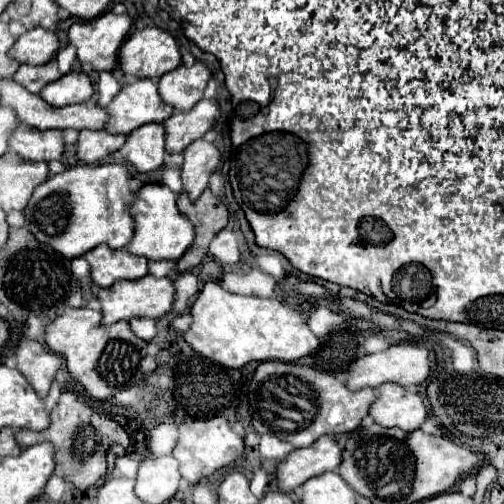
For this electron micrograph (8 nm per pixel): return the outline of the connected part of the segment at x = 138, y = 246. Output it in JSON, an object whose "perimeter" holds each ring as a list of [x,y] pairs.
{"perimeter":[[[146,183],[136,191],[132,203],[132,219],[134,219],[134,237],[128,243],[128,251],[134,255],[142,255],[146,259],[170,259],[178,261],[184,251],[194,241],[192,223],[178,211],[176,195],[160,183]]]}

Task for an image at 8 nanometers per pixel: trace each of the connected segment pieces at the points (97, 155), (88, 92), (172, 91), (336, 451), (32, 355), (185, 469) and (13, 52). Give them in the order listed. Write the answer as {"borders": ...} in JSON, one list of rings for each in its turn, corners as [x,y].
{"borders":[[[[82,129],[80,139],[78,139],[78,151],[76,157],[86,163],[96,163],[108,155],[112,155],[116,149],[124,145],[126,137],[124,135],[112,135],[108,131],[90,131]]],[[[68,73],[62,79],[48,83],[40,97],[50,103],[52,107],[66,107],[66,105],[74,105],[74,103],[84,103],[92,97],[94,89],[90,83],[90,77],[86,73]]],[[[196,61],[192,67],[180,65],[162,75],[158,91],[162,99],[174,107],[174,111],[190,111],[202,99],[210,75],[210,69],[200,61]]],[[[324,435],[306,449],[294,449],[284,461],[276,465],[278,489],[284,493],[292,493],[296,487],[304,485],[310,477],[322,475],[326,471],[334,471],[342,461],[342,451],[338,443]]],[[[22,339],[16,349],[16,369],[28,379],[28,383],[34,387],[34,391],[44,399],[48,395],[50,383],[56,377],[56,371],[62,365],[60,355],[48,351],[38,341]]],[[[212,417],[208,421],[200,421],[200,419],[184,421],[178,427],[178,435],[180,437],[178,437],[178,443],[176,443],[172,455],[180,461],[180,473],[190,485],[200,483],[202,479],[210,477],[214,471],[230,465],[236,457],[240,457],[244,453],[244,439],[230,429],[230,425],[224,417]]],[[[36,27],[32,31],[26,31],[16,39],[8,55],[16,59],[18,63],[30,63],[30,65],[42,65],[48,63],[58,51],[58,37],[54,31]]]]}

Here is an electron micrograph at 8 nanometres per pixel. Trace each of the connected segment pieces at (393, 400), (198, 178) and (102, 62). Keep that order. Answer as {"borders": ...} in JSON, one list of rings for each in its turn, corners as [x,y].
{"borders":[[[[384,383],[378,387],[378,399],[370,407],[370,417],[382,427],[400,427],[402,431],[418,429],[426,419],[426,403],[414,387]]],[[[198,139],[184,149],[184,163],[182,163],[182,189],[188,193],[190,201],[198,199],[202,191],[208,187],[208,177],[220,163],[220,151],[214,143],[206,143]]],[[[104,13],[96,19],[74,23],[68,39],[78,49],[80,63],[90,63],[96,71],[112,71],[130,27],[132,19],[126,13]]]]}

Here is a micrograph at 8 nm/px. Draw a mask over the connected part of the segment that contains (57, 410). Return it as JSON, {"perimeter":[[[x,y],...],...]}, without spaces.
{"perimeter":[[[70,391],[60,395],[60,401],[56,403],[56,407],[50,413],[50,427],[48,429],[44,429],[44,431],[20,429],[14,433],[14,437],[18,439],[20,447],[30,447],[30,445],[42,443],[44,439],[48,443],[52,443],[56,447],[54,473],[58,477],[64,477],[66,481],[70,481],[78,489],[88,489],[88,487],[96,485],[106,475],[106,457],[104,455],[106,455],[108,447],[112,447],[116,443],[122,447],[128,447],[128,443],[130,443],[126,431],[116,421],[92,411],[90,407],[80,403],[76,399],[76,395]]]}

